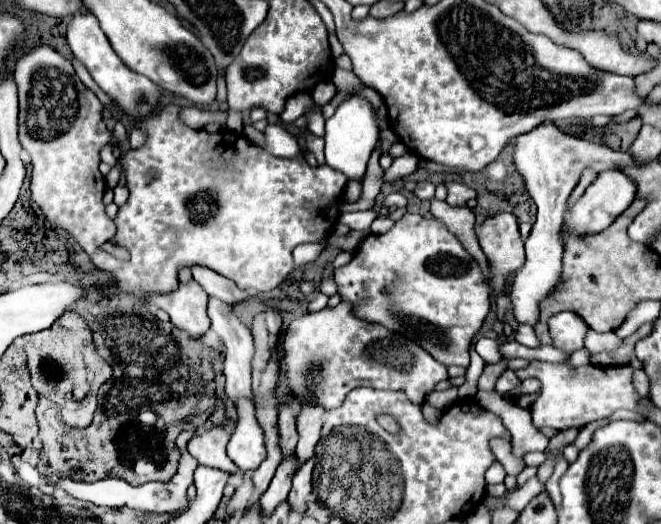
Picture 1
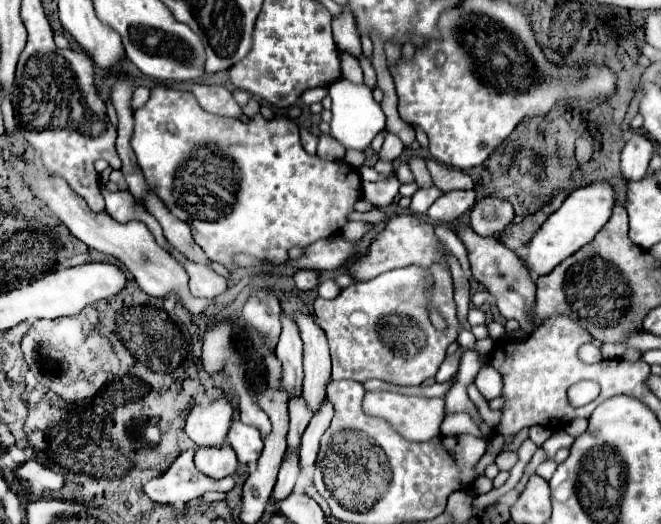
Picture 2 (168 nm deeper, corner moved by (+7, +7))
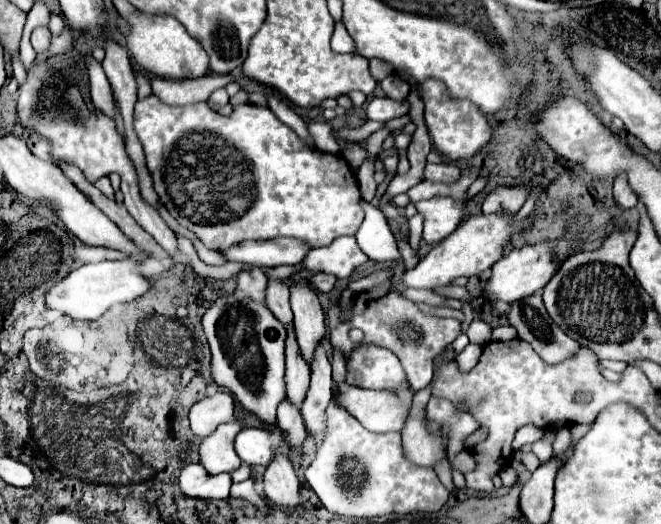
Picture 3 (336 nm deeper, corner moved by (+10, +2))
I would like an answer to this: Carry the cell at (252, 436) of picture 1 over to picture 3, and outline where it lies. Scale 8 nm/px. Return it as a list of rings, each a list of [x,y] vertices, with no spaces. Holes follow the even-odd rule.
[[[245,427],[235,437],[235,451],[247,465],[267,465],[273,453],[273,441],[269,429]]]

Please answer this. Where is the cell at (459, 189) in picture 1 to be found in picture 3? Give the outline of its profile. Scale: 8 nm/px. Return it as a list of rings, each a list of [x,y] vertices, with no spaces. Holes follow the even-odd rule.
[[[427,163],[425,165],[425,179],[433,183],[455,183],[461,177],[459,169],[449,163]]]

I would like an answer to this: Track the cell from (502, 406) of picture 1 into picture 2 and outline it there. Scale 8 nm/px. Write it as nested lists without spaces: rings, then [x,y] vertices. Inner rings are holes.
[[[538,425],[530,428],[529,437],[538,446],[541,446],[551,435],[552,430],[549,428]]]

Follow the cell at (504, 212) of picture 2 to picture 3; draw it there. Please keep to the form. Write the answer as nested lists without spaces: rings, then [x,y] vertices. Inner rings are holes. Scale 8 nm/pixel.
[[[497,187],[493,193],[489,193],[483,201],[483,207],[481,211],[485,215],[491,215],[491,213],[517,213],[525,199],[527,199],[529,191],[527,187]]]

